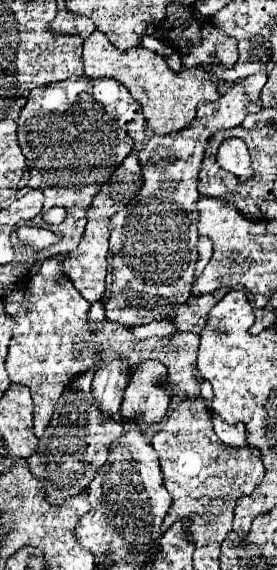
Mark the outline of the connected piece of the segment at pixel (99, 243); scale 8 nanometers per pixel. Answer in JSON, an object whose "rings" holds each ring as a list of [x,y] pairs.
{"rings":[[[127,156],[121,166],[111,174],[109,182],[101,186],[99,194],[93,198],[89,210],[87,210],[87,226],[85,234],[79,242],[79,246],[73,252],[63,254],[63,274],[71,280],[71,284],[77,288],[77,292],[89,302],[97,302],[103,298],[105,292],[105,276],[107,276],[107,240],[109,240],[109,218],[123,210],[139,192],[141,188],[141,164],[137,162],[137,156]]]}

